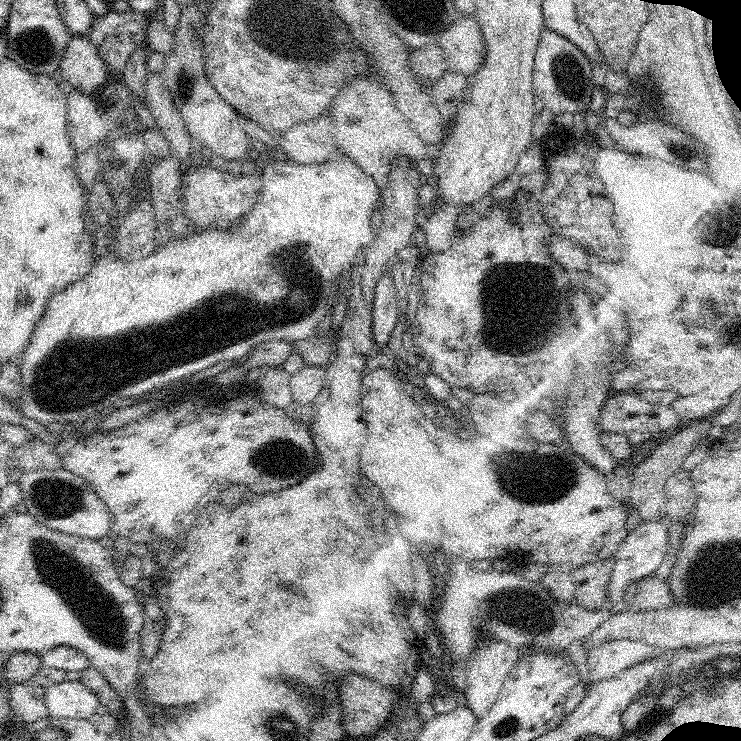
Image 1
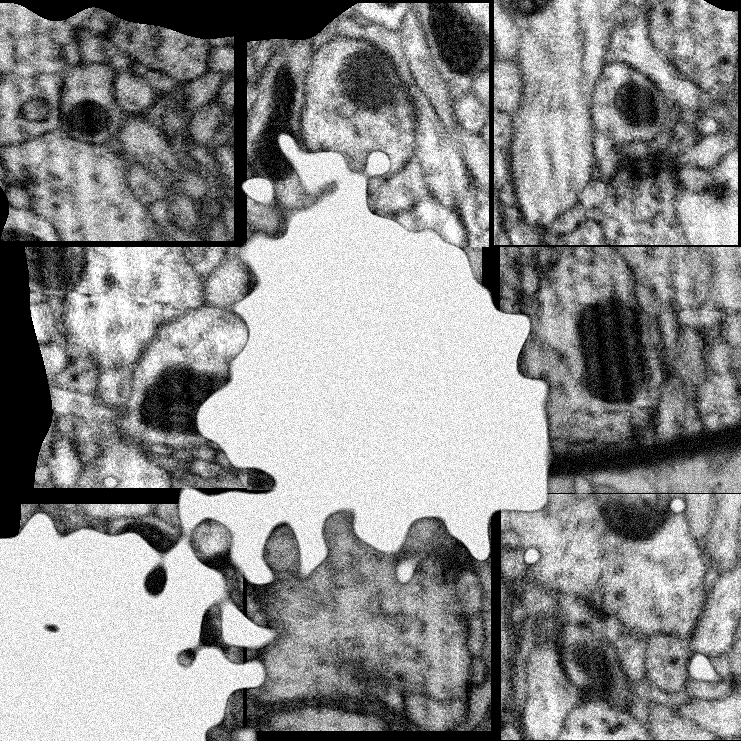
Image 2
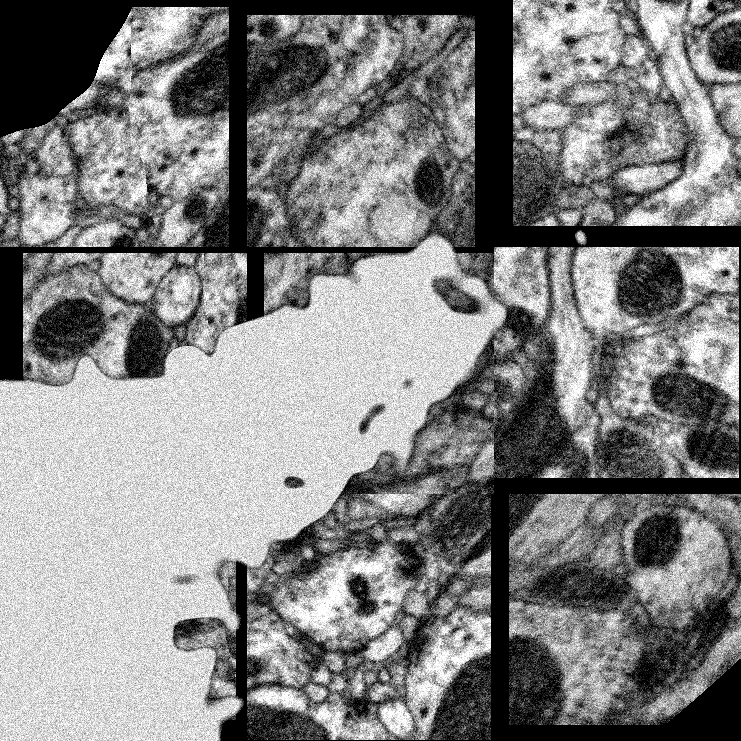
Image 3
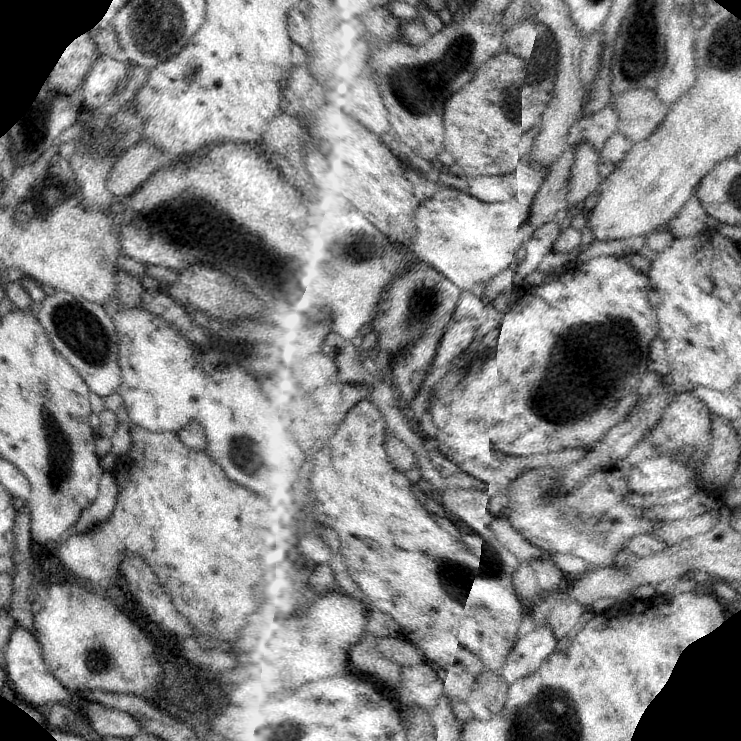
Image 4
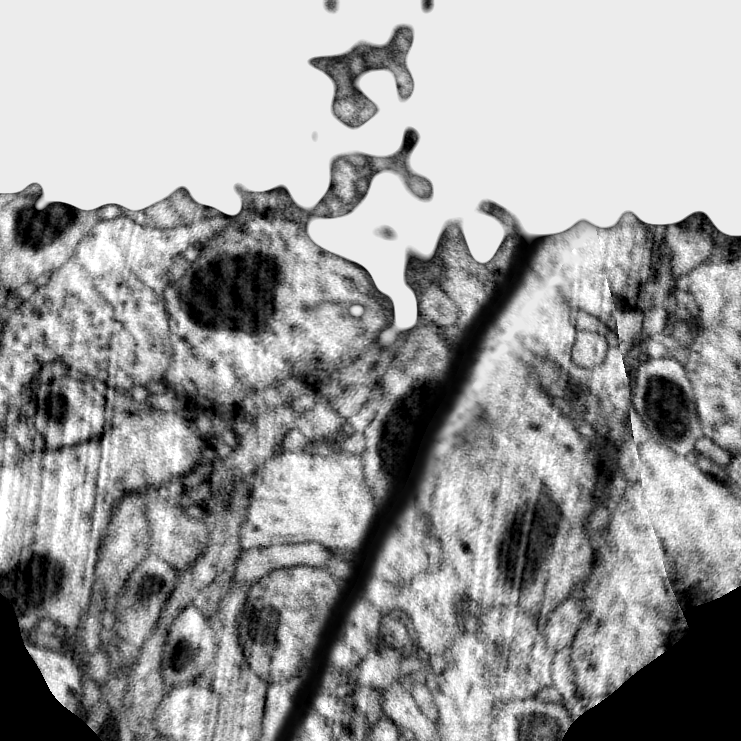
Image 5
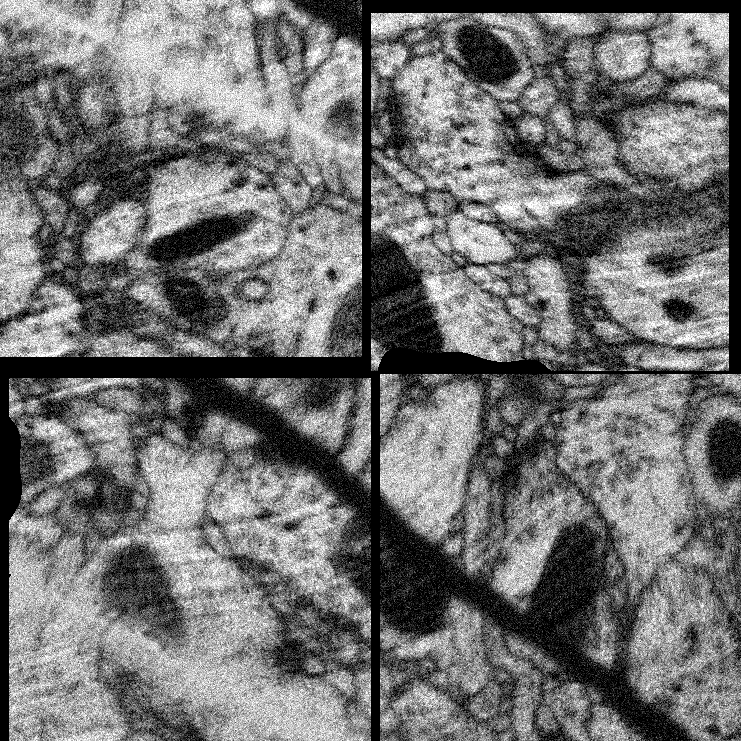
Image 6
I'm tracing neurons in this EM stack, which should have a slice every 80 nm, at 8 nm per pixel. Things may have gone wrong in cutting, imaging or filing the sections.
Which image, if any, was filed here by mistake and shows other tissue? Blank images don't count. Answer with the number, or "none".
3

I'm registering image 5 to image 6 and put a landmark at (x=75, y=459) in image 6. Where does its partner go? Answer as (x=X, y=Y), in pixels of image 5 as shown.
(x=499, y=705)

